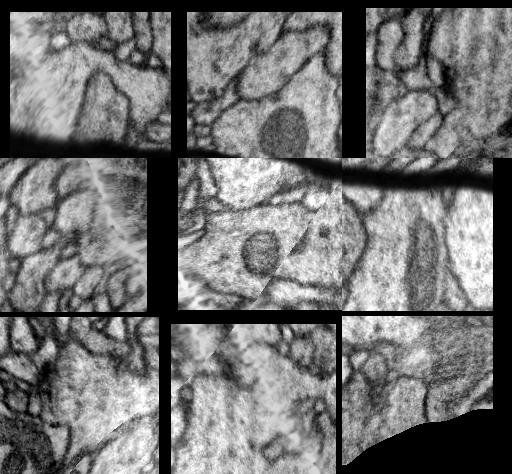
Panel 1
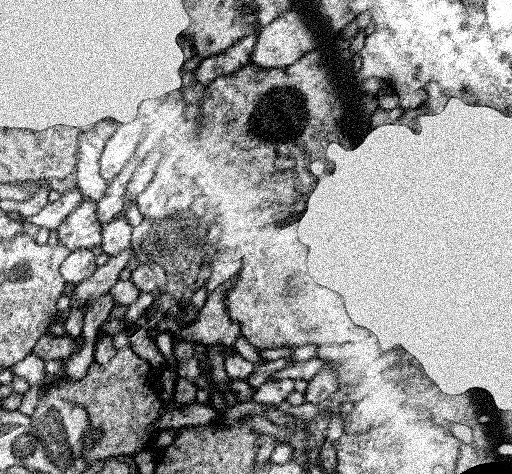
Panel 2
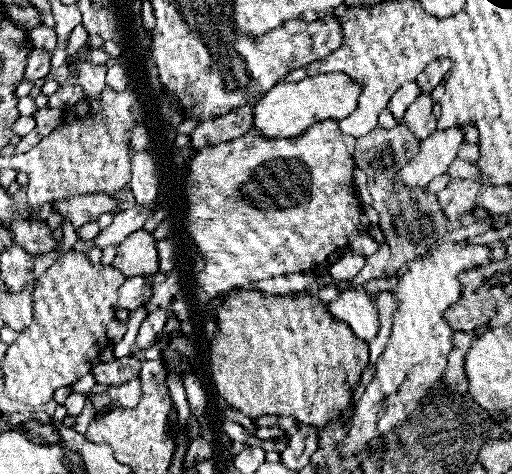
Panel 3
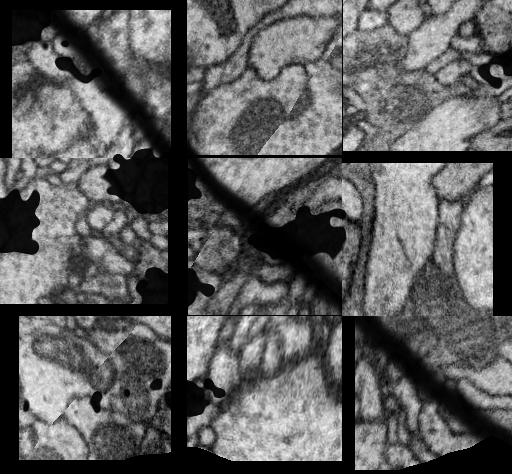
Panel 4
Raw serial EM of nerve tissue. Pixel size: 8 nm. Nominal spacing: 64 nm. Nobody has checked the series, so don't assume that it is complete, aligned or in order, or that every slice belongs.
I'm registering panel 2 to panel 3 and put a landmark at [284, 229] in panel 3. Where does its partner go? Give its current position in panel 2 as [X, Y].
[270, 170]

